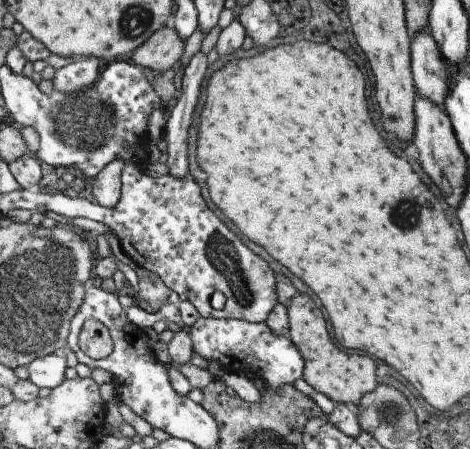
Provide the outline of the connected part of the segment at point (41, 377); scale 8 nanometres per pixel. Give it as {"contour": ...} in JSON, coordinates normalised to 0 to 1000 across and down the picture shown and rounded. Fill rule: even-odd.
{"contour":[[[100,791],[94,795],[70,797],[57,811],[62,844],[81,866],[115,866],[123,855],[136,849],[134,829],[138,829],[140,797],[119,791]]]}

